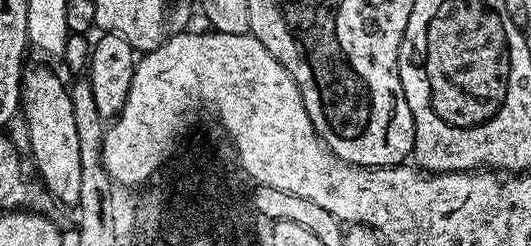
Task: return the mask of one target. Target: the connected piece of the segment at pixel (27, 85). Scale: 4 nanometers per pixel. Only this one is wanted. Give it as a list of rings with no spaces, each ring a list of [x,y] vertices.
[[[34,64],[22,73],[21,111],[26,112],[26,136],[30,139],[30,152],[38,167],[37,179],[55,201],[77,205],[80,198],[80,141],[67,85],[50,68]]]

